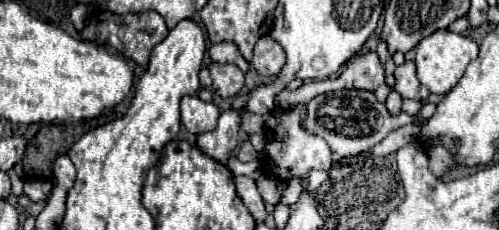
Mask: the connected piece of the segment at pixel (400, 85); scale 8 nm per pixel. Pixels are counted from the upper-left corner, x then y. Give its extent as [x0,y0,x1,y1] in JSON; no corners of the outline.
[394,59,428,99]

